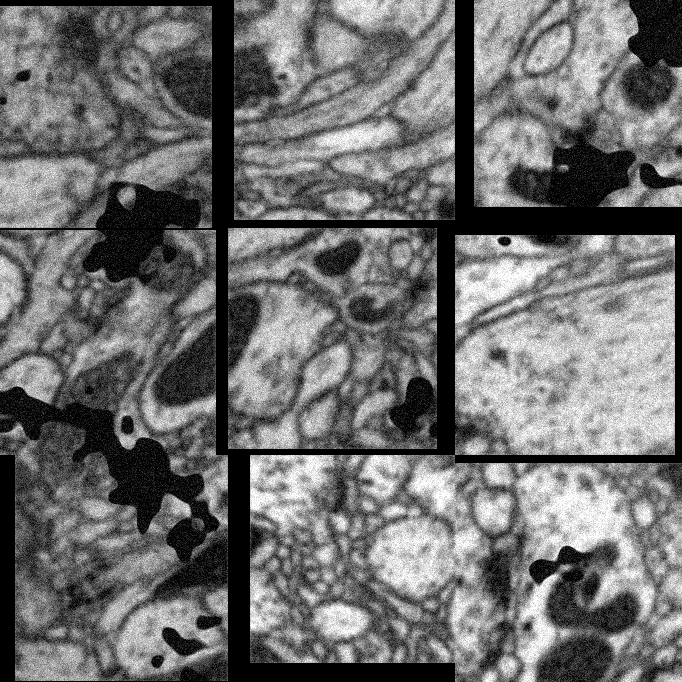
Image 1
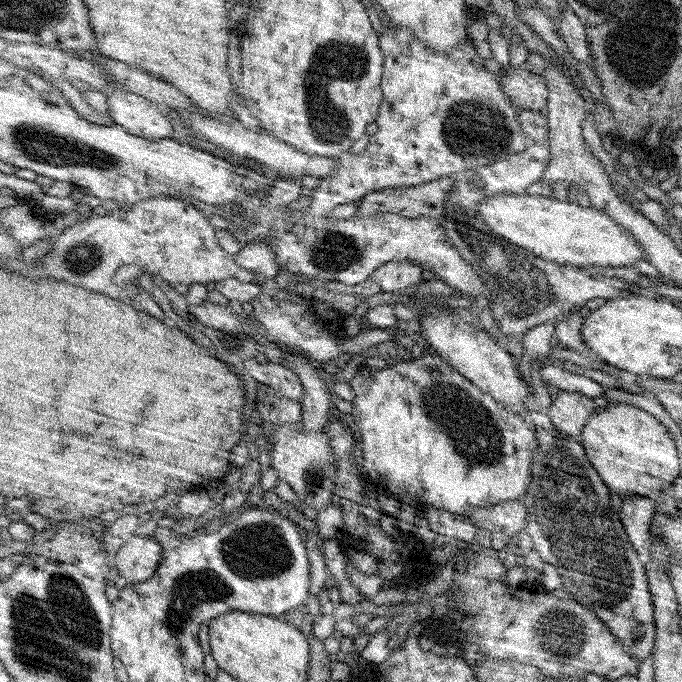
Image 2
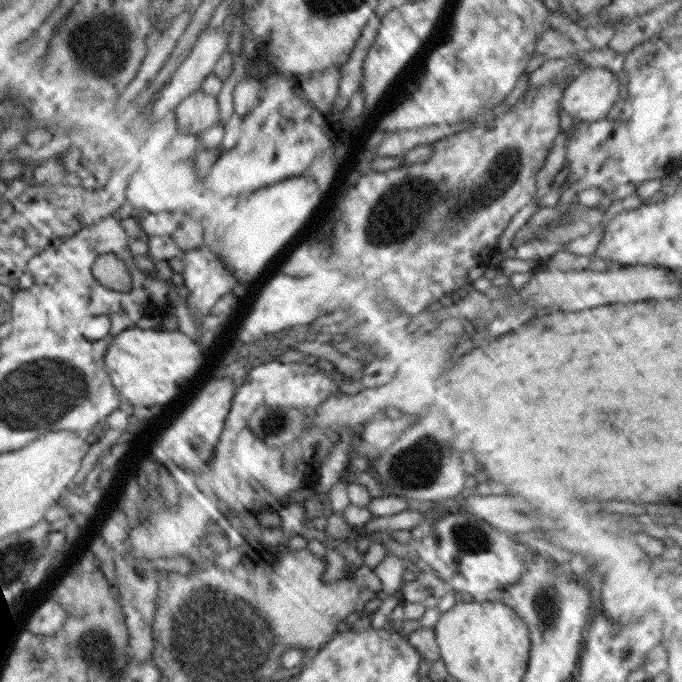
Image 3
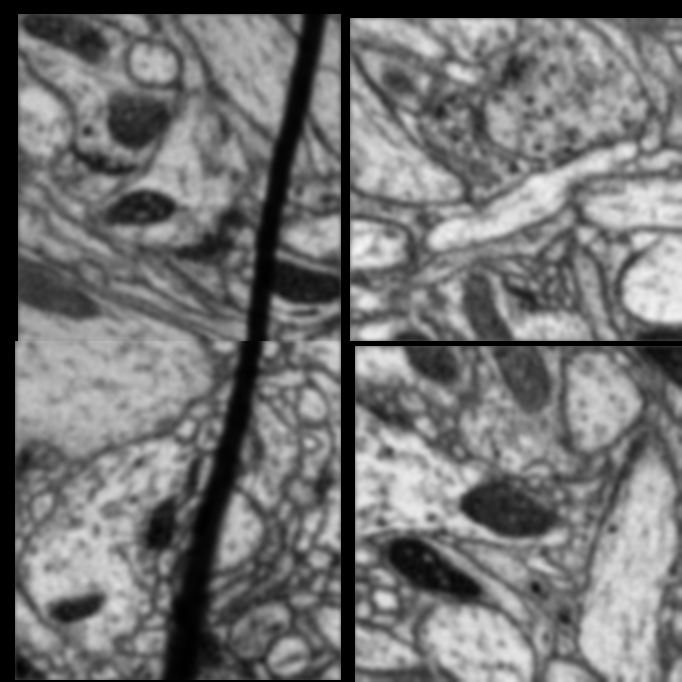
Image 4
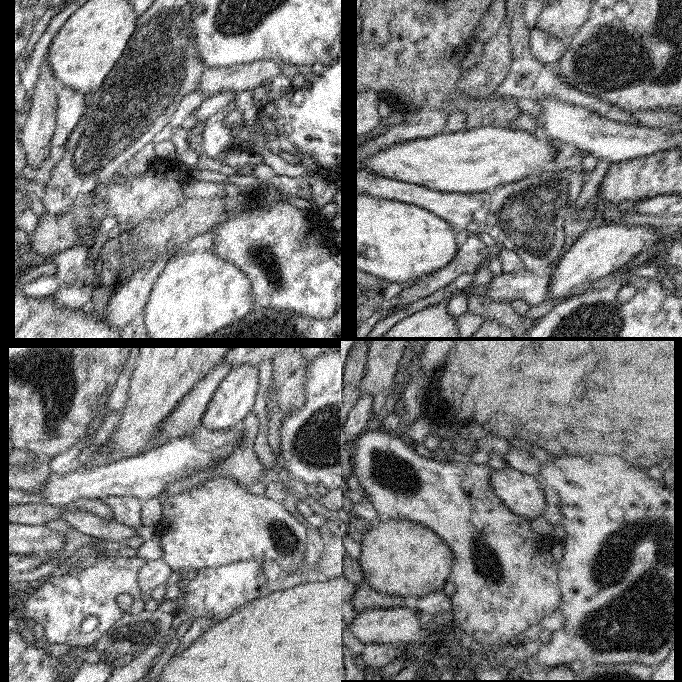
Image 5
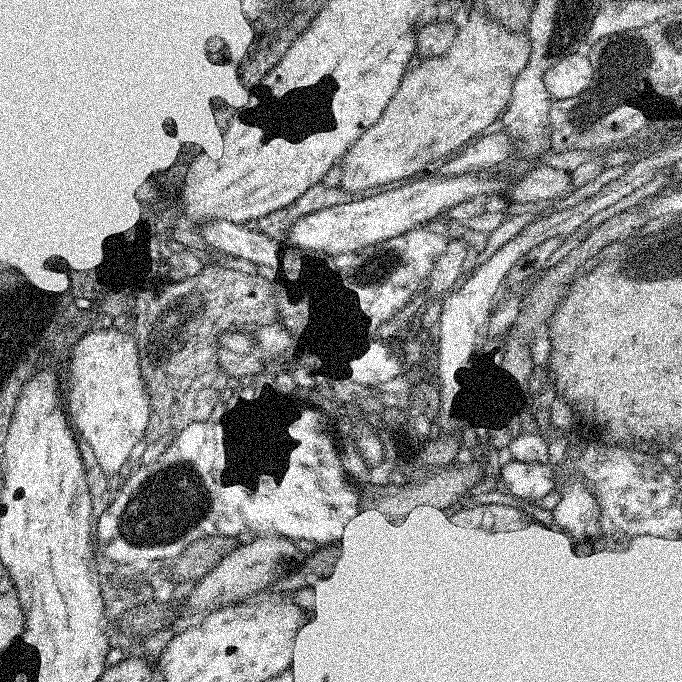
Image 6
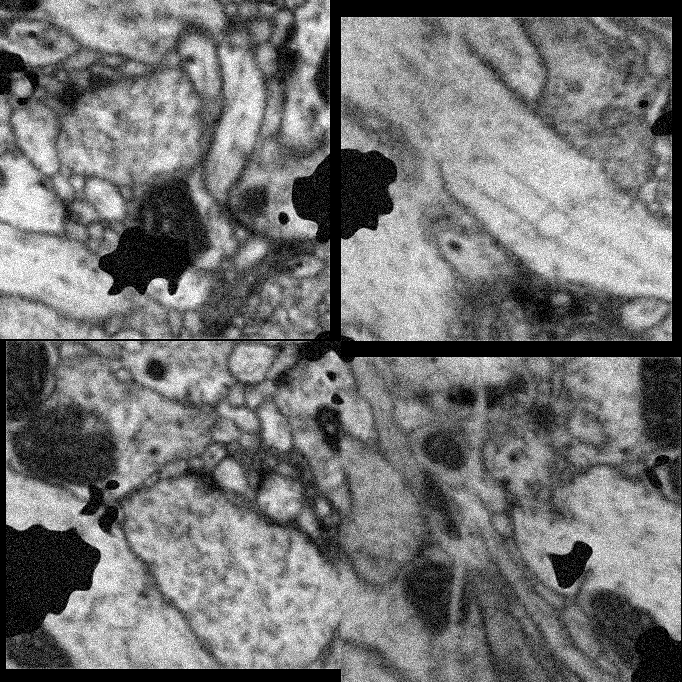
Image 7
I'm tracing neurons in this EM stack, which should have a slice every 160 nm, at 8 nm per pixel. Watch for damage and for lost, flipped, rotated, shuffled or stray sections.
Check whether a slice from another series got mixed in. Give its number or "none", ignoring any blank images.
7

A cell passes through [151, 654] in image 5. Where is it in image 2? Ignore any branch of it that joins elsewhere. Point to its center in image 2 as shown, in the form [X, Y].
[274, 408]

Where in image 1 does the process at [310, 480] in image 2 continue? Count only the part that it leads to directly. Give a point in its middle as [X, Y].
[368, 352]

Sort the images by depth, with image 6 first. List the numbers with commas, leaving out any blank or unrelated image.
6, 4, 1, 5, 2, 3

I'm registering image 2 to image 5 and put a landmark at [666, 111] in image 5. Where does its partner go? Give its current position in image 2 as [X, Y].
[399, 175]

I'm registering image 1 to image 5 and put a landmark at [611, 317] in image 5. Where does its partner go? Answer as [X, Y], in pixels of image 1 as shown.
[239, 315]

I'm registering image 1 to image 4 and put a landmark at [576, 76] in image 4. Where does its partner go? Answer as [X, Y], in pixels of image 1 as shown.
[43, 51]

